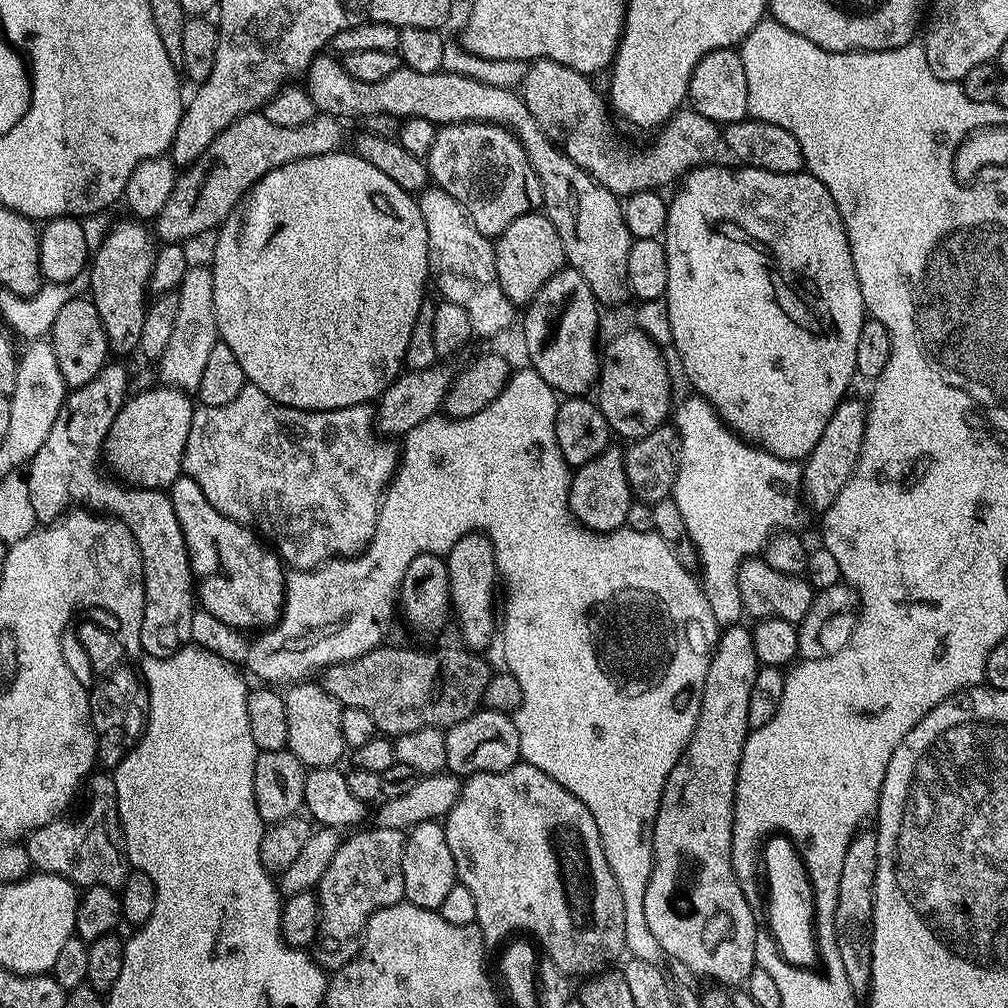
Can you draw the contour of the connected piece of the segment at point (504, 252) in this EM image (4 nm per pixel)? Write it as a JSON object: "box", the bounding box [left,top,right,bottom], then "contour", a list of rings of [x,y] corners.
{"box":[495,211,565,306],"contour":[[[543,211],[527,212],[522,218],[514,218],[502,234],[495,237],[496,269],[498,282],[510,298],[510,302],[517,306],[526,306],[554,278],[554,274],[565,267],[564,247],[558,230],[554,230],[554,222],[544,215]]]}

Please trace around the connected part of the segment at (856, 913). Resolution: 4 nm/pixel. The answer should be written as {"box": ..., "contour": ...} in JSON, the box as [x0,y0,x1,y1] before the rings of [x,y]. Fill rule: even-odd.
{"box":[834,826,878,998],"contour":[[[864,826],[852,837],[850,846],[846,846],[846,859],[842,862],[842,875],[838,881],[838,906],[834,909],[834,934],[838,938],[838,955],[842,957],[846,978],[850,978],[852,992],[858,998],[867,997],[868,989],[872,987],[872,959],[874,958],[872,923],[874,922],[874,886],[877,870],[878,838],[871,827]]]}

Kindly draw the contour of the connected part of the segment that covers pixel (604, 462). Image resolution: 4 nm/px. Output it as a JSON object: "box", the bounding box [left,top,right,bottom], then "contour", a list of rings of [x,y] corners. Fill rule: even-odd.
{"box":[568,446,633,532],"contour":[[[609,446],[605,452],[598,454],[598,458],[573,471],[572,485],[568,491],[568,509],[576,521],[591,532],[616,532],[625,527],[633,503],[630,482],[626,478],[624,452],[616,449],[616,446]]]}

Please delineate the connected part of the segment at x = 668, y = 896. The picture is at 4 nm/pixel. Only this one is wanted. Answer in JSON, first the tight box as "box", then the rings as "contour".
{"box":[644,623,758,986],"contour":[[[743,623],[725,627],[719,633],[716,647],[712,653],[712,661],[706,674],[702,702],[696,713],[696,729],[686,746],[686,750],[680,754],[680,761],[670,770],[670,778],[666,778],[666,786],[662,790],[662,798],[658,806],[658,814],[654,822],[654,842],[652,853],[654,854],[654,870],[650,870],[650,886],[646,886],[646,902],[644,913],[646,914],[646,926],[650,926],[650,934],[658,938],[658,946],[665,957],[673,956],[682,967],[696,976],[705,976],[708,982],[715,982],[720,986],[740,986],[747,981],[756,962],[756,926],[754,922],[754,910],[750,910],[750,902],[746,902],[746,894],[742,894],[742,886],[732,869],[732,818],[734,816],[734,802],[736,801],[736,779],[740,769],[740,759],[744,743],[749,734],[748,715],[746,710],[750,706],[750,686],[754,686],[754,674],[758,667],[754,654],[754,642],[752,633]]]}

